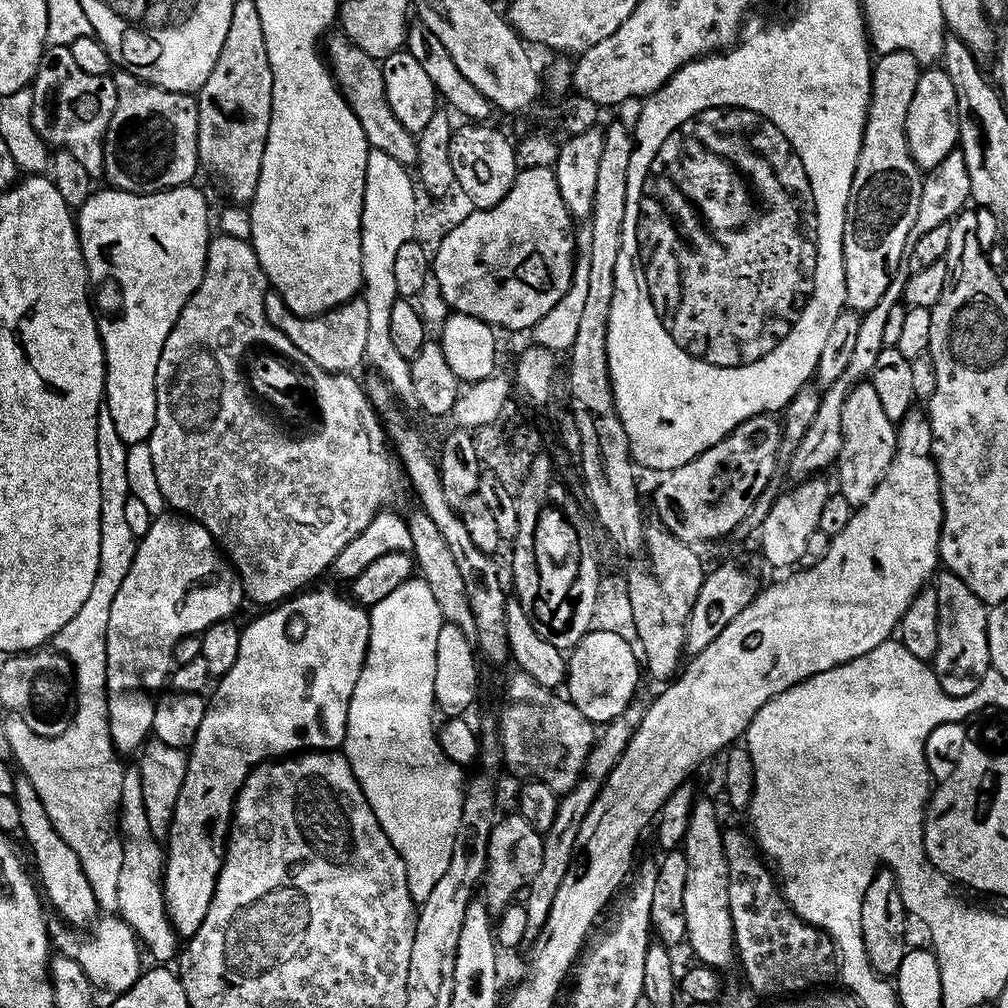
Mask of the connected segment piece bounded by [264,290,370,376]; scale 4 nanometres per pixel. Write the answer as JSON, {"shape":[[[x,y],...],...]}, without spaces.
{"shape":[[[271,290],[266,294],[264,305],[269,322],[279,332],[286,334],[286,338],[290,338],[290,342],[294,342],[294,346],[302,350],[310,362],[314,362],[314,366],[322,366],[322,370],[339,376],[359,373],[359,368],[365,367],[370,342],[370,306],[366,306],[362,298],[351,300],[325,316],[311,318],[293,314],[279,294]]]}

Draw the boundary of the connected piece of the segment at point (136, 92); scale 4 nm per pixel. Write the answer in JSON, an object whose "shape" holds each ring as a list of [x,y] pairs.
{"shape":[[[123,70],[114,76],[118,90],[118,106],[108,127],[108,137],[104,140],[104,176],[117,192],[129,192],[139,196],[149,196],[159,192],[169,192],[175,188],[187,188],[193,183],[196,171],[201,171],[200,163],[200,101],[186,92],[167,92],[156,88],[134,74]]]}

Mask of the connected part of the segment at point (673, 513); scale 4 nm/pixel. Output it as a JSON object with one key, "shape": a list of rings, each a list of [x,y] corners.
{"shape":[[[775,415],[756,416],[738,426],[722,443],[703,452],[694,462],[682,466],[676,472],[667,473],[656,492],[656,516],[662,527],[679,540],[693,546],[699,540],[720,540],[731,537],[733,530],[757,511],[756,503],[764,496],[768,483],[776,476],[776,460],[781,459],[780,441],[782,424]]]}

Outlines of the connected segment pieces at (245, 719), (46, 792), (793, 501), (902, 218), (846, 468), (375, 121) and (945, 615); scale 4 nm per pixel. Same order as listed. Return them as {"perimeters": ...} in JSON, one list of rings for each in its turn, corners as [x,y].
{"perimeters":[[[[328,588],[321,592],[312,591],[316,590],[305,591],[275,605],[265,611],[268,612],[265,616],[258,617],[249,628],[243,629],[238,662],[234,662],[234,670],[215,685],[216,693],[215,688],[211,693],[206,718],[202,718],[198,738],[190,749],[186,782],[182,782],[172,831],[166,840],[164,904],[177,937],[191,938],[198,934],[206,920],[216,893],[216,880],[224,865],[236,798],[252,771],[261,764],[305,752],[343,749],[354,686],[358,686],[368,657],[372,618],[369,609],[347,595],[339,596]]],[[[101,411],[98,422],[98,470],[102,482],[102,558],[94,592],[86,598],[86,606],[78,610],[78,618],[58,633],[55,651],[65,656],[76,669],[76,699],[72,722],[61,736],[49,738],[34,734],[21,720],[9,719],[6,738],[10,738],[12,760],[20,763],[23,775],[33,784],[50,814],[50,822],[64,839],[66,846],[78,856],[78,862],[94,890],[94,898],[105,913],[120,911],[118,877],[122,874],[124,841],[120,831],[120,803],[125,765],[116,751],[108,721],[108,631],[110,610],[130,566],[134,566],[137,536],[126,522],[126,502],[131,496],[127,473],[129,445],[118,438],[114,418]]],[[[808,478],[788,492],[764,516],[764,524],[760,527],[758,541],[768,564],[772,568],[792,568],[799,565],[802,554],[806,554],[806,545],[810,537],[820,531],[822,509],[826,507],[830,489],[824,478]]],[[[891,52],[880,56],[872,69],[872,101],[868,106],[862,154],[858,158],[858,170],[854,174],[854,186],[846,214],[844,231],[844,261],[846,262],[847,307],[861,314],[874,310],[882,302],[882,294],[890,290],[896,272],[906,260],[910,245],[908,239],[918,218],[918,206],[922,206],[924,176],[914,162],[908,146],[906,118],[910,114],[910,102],[914,102],[914,90],[922,75],[922,66],[909,52]]],[[[864,382],[851,389],[842,410],[842,434],[844,449],[840,452],[839,495],[845,496],[853,506],[863,506],[874,494],[874,490],[884,480],[890,470],[892,459],[896,457],[897,425],[886,418],[886,409],[878,398],[878,390],[870,382]]],[[[332,34],[326,40],[326,59],[332,69],[332,77],[340,88],[340,93],[347,98],[348,105],[362,122],[362,130],[366,130],[369,149],[379,155],[389,156],[412,170],[420,163],[419,143],[417,137],[390,110],[390,98],[386,98],[386,78],[381,61],[370,58],[370,54],[360,50],[354,42],[343,34]]],[[[944,570],[935,577],[934,589],[938,596],[938,650],[934,671],[947,696],[969,696],[992,671],[990,642],[988,641],[989,605],[983,604],[953,572]]]]}

